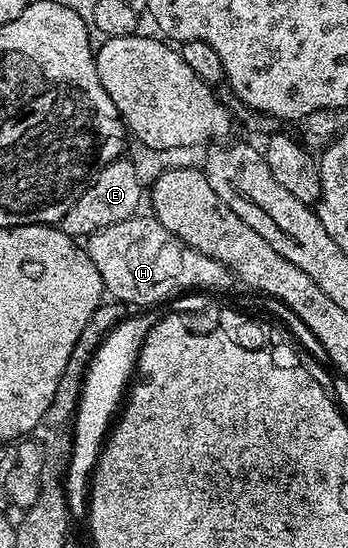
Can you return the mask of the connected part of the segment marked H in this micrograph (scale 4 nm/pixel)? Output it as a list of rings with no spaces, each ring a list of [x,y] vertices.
[[[137,215],[92,234],[87,238],[86,252],[98,267],[107,296],[128,307],[156,307],[152,305],[187,289],[228,289],[234,285],[232,273],[218,259],[191,249],[151,215]]]

